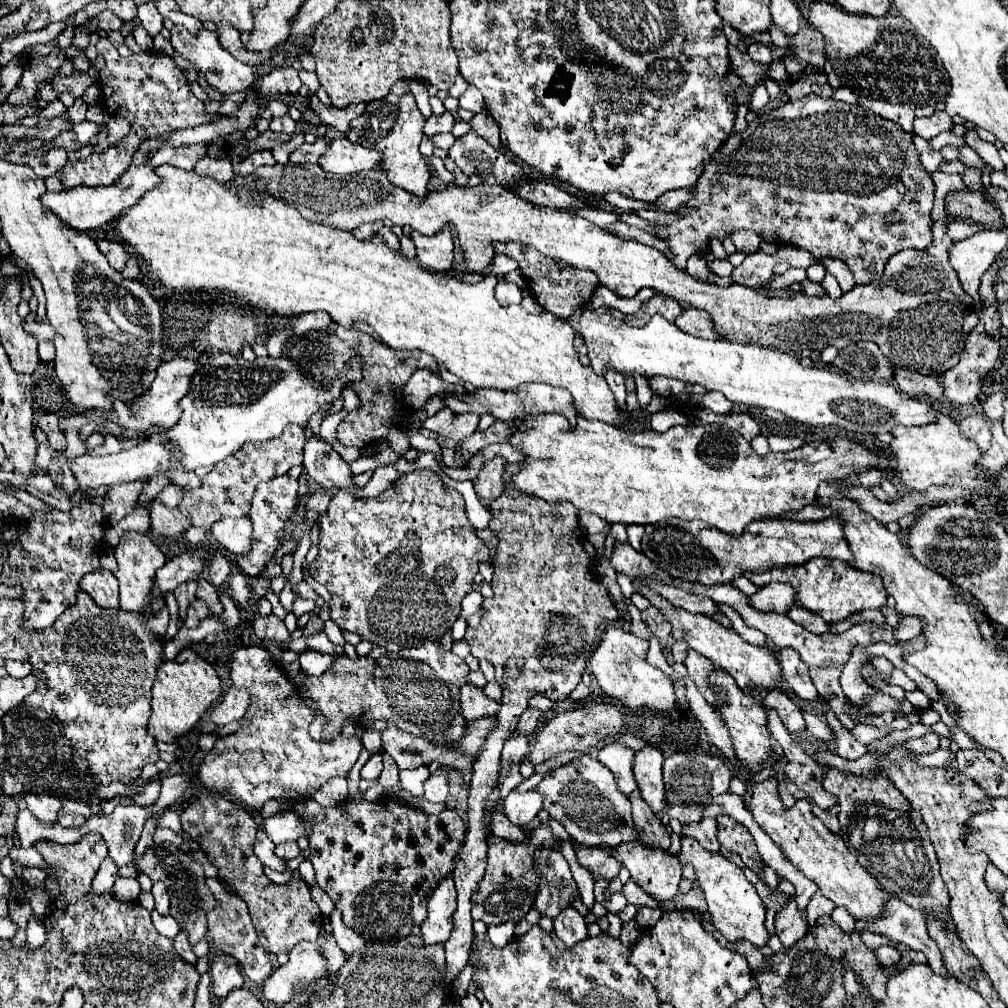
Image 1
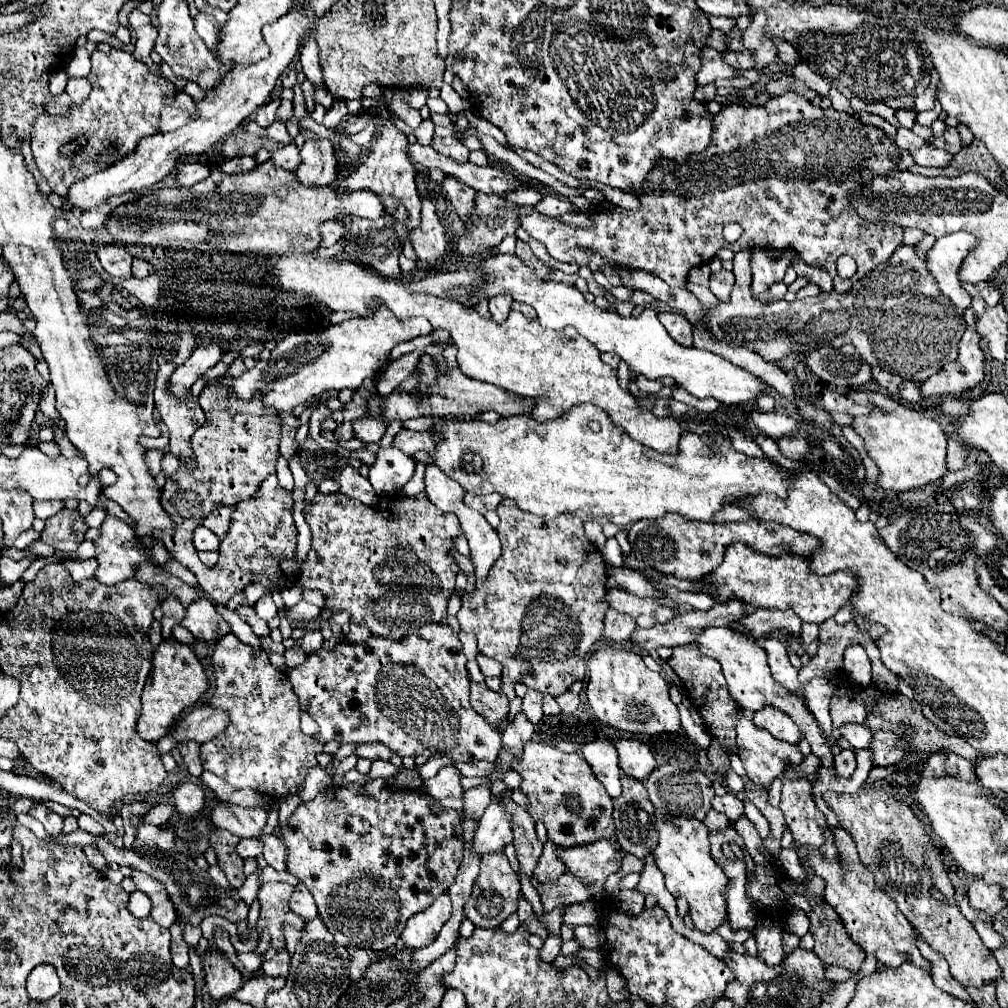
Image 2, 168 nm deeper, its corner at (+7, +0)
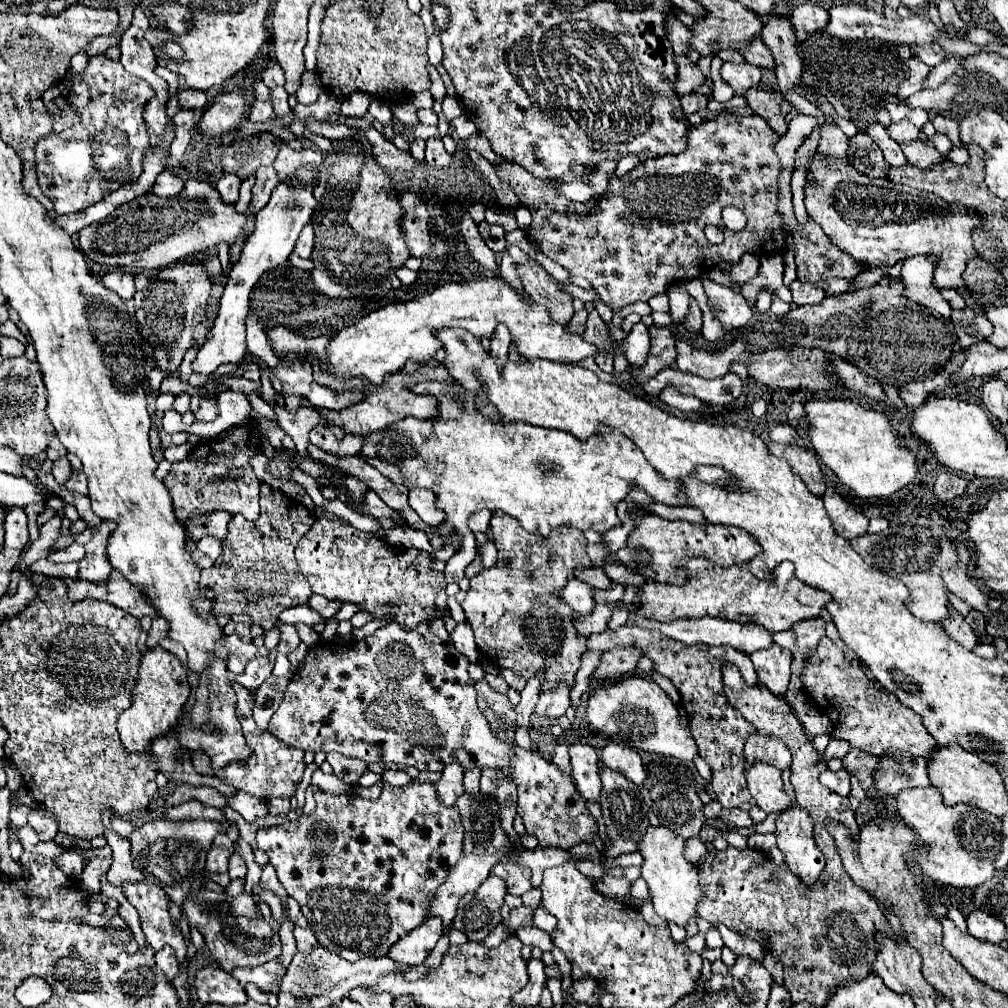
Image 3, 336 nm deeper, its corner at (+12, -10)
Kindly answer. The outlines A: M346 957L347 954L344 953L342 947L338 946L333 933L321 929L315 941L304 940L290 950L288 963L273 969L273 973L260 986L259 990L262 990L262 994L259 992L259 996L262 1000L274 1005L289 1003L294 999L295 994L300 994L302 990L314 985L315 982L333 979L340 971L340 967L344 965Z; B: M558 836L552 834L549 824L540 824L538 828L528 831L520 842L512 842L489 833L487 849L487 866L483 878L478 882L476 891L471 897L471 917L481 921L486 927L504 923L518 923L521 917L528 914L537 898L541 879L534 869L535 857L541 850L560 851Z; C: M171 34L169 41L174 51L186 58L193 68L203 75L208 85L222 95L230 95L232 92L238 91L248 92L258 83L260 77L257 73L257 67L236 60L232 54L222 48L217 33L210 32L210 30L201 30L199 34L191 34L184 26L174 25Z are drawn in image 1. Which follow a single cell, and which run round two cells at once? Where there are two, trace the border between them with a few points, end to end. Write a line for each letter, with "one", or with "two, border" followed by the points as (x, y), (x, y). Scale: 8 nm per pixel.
A: one
B: one
C: one

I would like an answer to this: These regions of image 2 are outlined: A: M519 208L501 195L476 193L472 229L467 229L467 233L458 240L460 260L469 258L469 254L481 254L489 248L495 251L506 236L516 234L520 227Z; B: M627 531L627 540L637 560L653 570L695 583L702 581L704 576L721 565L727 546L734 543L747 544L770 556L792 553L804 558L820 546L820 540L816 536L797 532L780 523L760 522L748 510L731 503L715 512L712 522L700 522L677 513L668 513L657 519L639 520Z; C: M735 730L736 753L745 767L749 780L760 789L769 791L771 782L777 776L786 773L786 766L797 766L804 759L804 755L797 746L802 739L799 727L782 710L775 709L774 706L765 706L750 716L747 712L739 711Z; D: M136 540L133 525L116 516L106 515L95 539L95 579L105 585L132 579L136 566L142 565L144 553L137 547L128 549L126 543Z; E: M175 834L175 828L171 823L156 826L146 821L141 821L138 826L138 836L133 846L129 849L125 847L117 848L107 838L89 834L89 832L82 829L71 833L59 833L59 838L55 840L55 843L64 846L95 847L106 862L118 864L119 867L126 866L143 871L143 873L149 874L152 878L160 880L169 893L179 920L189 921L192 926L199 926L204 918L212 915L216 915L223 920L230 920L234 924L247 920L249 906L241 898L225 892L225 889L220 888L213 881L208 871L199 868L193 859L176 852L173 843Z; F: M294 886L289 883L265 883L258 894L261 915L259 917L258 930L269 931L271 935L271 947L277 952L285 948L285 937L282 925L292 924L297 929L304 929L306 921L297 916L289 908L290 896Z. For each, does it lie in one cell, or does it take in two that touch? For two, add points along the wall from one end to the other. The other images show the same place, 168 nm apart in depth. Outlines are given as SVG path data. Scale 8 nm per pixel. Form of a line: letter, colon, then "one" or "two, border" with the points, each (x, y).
A: one
B: two, border (753, 519), (732, 520), (712, 522)
C: two, border (750, 715), (751, 720), (758, 727), (766, 729), (779, 740), (796, 745)
D: one
E: one
F: one

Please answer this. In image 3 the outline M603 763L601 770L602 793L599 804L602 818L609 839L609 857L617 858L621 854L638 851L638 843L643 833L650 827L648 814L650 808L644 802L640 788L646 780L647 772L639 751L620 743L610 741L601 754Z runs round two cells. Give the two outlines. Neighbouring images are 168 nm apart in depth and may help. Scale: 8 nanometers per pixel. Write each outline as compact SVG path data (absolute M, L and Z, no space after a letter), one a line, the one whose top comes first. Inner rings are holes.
M610 741L602 750L601 755L603 767L614 769L641 788L646 780L647 772L639 751Z
M602 766L601 780L603 787L599 804L602 808L607 839L609 839L608 855L614 859L625 852L638 851L638 843L643 833L646 833L646 829L650 827L648 819L650 808L644 802L639 786L630 782L622 774L618 774L614 769Z

